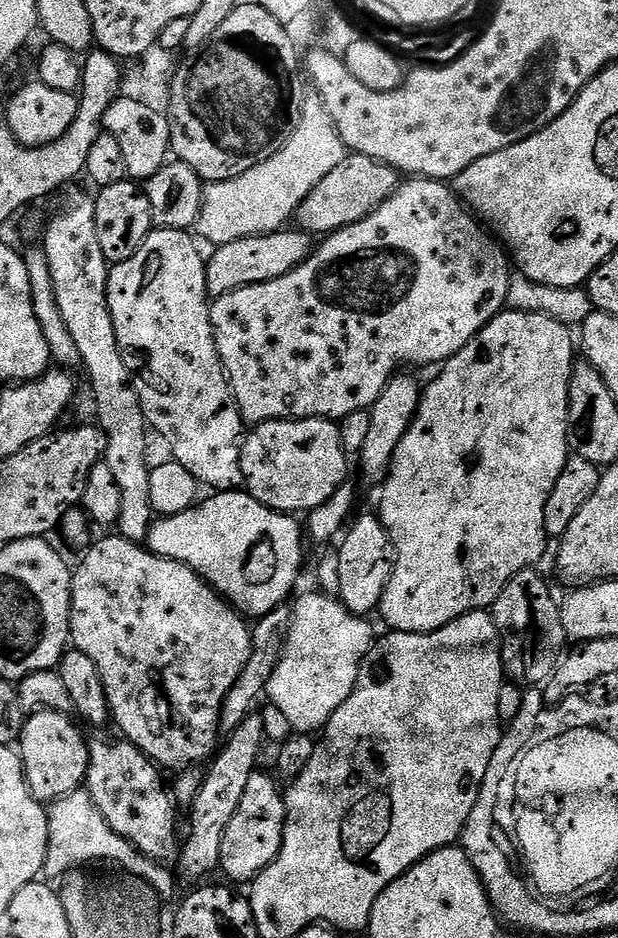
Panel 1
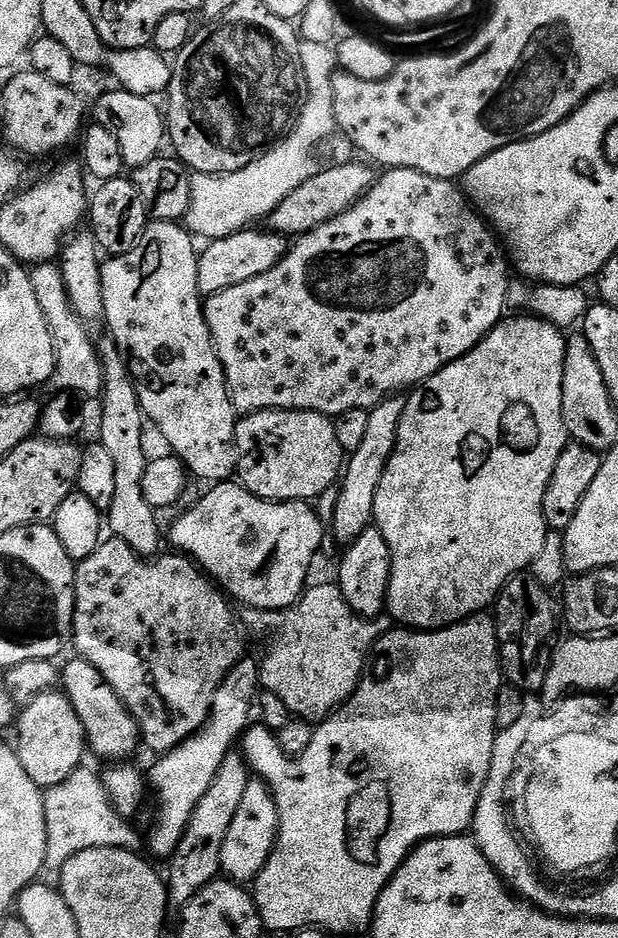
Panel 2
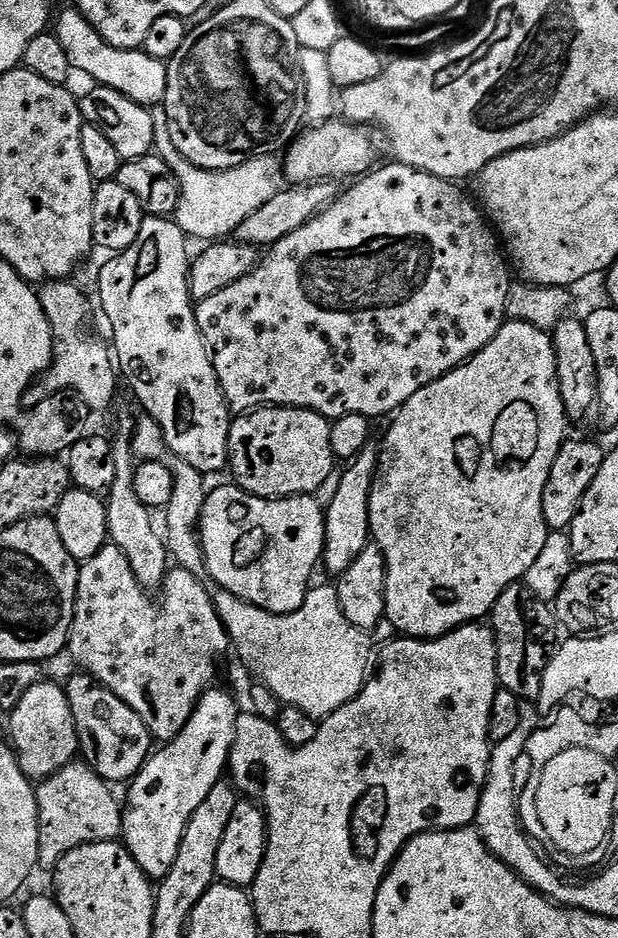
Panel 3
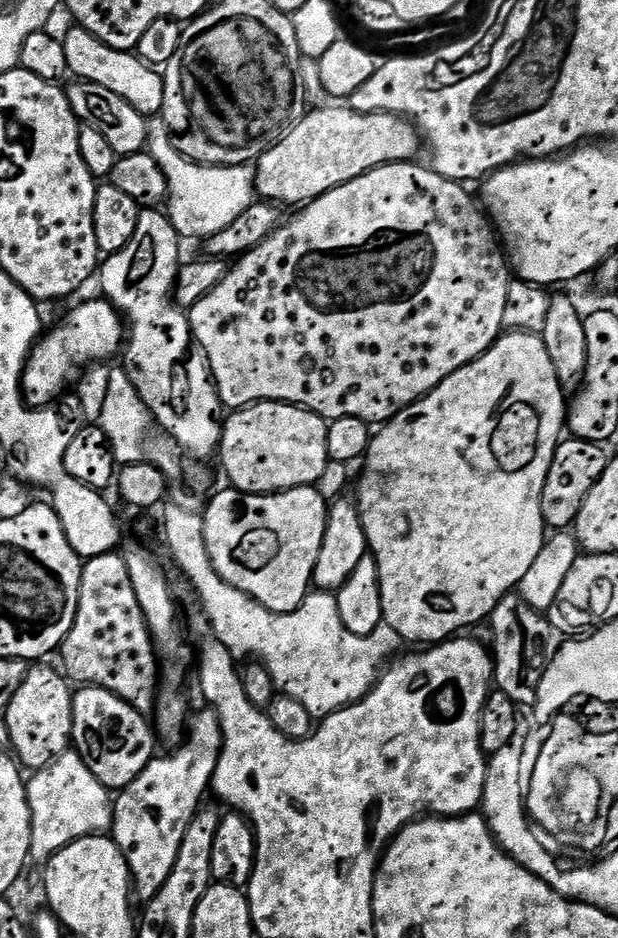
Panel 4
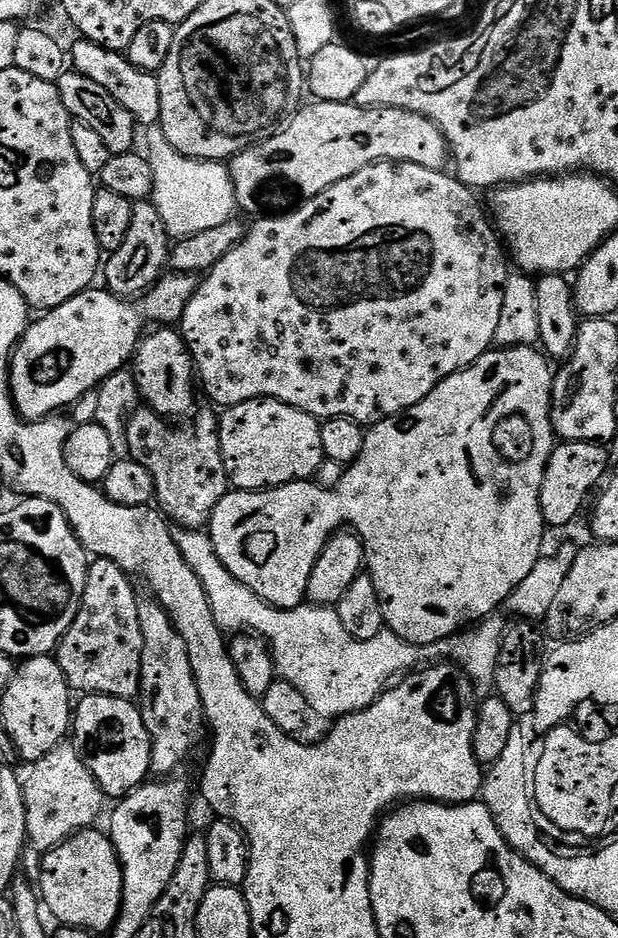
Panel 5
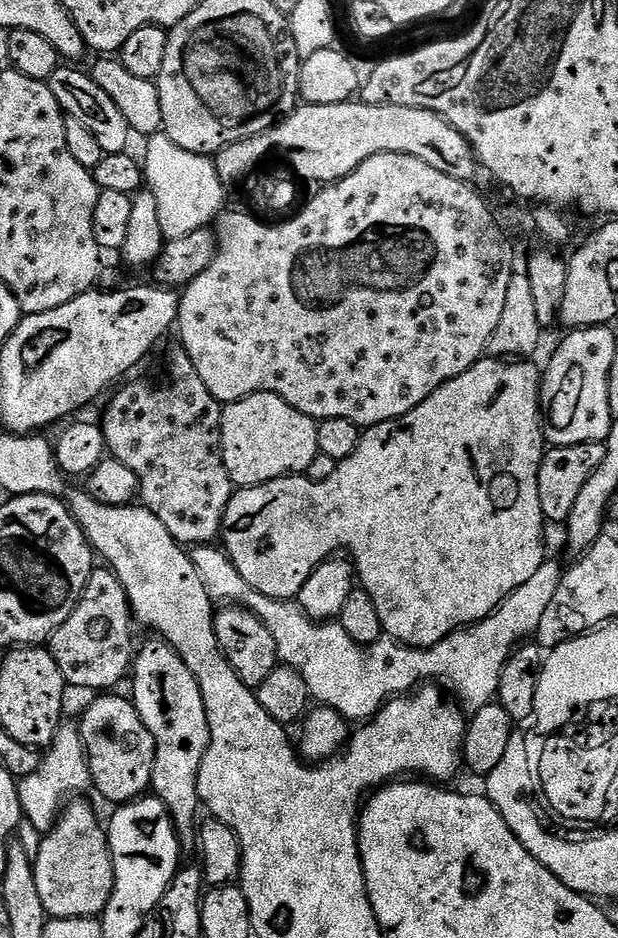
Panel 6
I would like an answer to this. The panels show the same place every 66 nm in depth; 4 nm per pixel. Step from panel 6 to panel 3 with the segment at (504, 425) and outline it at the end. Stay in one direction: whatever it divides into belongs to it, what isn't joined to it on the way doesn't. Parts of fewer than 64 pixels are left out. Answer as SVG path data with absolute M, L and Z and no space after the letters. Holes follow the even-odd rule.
M508 320L482 351L450 370L450 374L418 390L418 394L414 394L414 398L410 398L400 407L399 412L391 417L390 423L392 425L384 436L385 445L383 444L384 449L376 469L376 481L370 490L372 540L382 550L388 571L384 614L387 623L392 623L400 631L397 633L405 637L413 640L437 640L439 636L445 636L447 632L452 632L463 624L483 621L491 613L502 593L511 584L523 581L530 566L534 566L535 560L538 559L538 554L542 554L542 546L546 546L550 529L542 514L542 490L546 490L550 466L554 466L554 458L566 439L566 417L558 390L558 370L551 335L526 322ZM229 482L221 488L213 487L209 491L204 509L200 515L200 545L204 548L204 565L208 567L208 576L211 583L217 588L224 588L230 594L234 594L239 600L244 600L247 604L253 604L256 608L261 608L267 612L273 612L281 616L290 614L298 610L304 601L304 595L307 594L310 585L313 583L312 571L318 568L324 554L324 509L317 502L315 495L307 496L286 496L279 500L263 500L261 496L251 496L249 492Z

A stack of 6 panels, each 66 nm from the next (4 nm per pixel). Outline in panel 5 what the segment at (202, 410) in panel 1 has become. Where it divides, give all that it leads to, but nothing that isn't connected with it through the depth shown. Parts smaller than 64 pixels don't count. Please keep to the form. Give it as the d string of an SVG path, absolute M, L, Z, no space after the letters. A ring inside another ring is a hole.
M151 202L133 203L132 209L134 219L130 221L126 242L122 242L122 246L118 246L118 250L107 257L102 268L103 278L108 279L107 291L125 298L136 298L147 292L165 275L170 264L170 237L162 222L162 214L158 214L155 204ZM168 326L156 331L160 332L149 331L141 339L139 348L136 349L134 357L136 387L139 388L140 395L146 401L147 407L153 408L160 416L165 418L187 417L193 411L194 365L192 356L186 351L184 338L179 331Z

